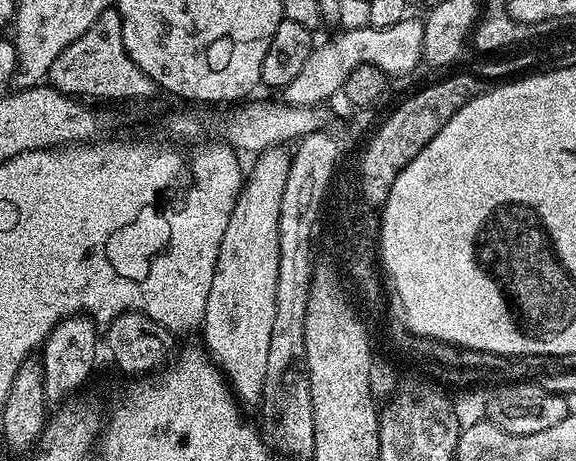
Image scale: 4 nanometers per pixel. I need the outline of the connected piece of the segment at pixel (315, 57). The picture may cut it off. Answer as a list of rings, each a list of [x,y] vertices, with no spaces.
[[[406,18],[395,22],[395,26],[386,28],[360,28],[359,30],[341,30],[338,36],[330,38],[326,44],[318,43],[299,75],[283,89],[283,100],[295,107],[324,105],[328,96],[342,91],[347,82],[347,74],[355,66],[373,64],[385,72],[386,77],[405,76],[416,64],[422,63],[423,23],[420,19]]]

